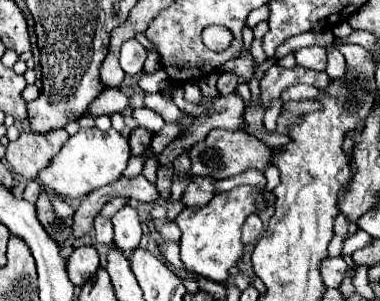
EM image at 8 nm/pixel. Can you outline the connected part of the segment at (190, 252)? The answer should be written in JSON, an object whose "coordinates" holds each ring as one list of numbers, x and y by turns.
{"coordinates":[[236,187,228,193,218,193,212,197,208,205,202,209,184,209,174,223,182,231,180,235,180,259,184,263,184,271,194,277,206,277,216,283,224,283,228,277,228,269,238,263,242,257,244,245,240,241,240,227,250,213,256,213,264,207,264,199,260,197,260,189,252,187]]}

